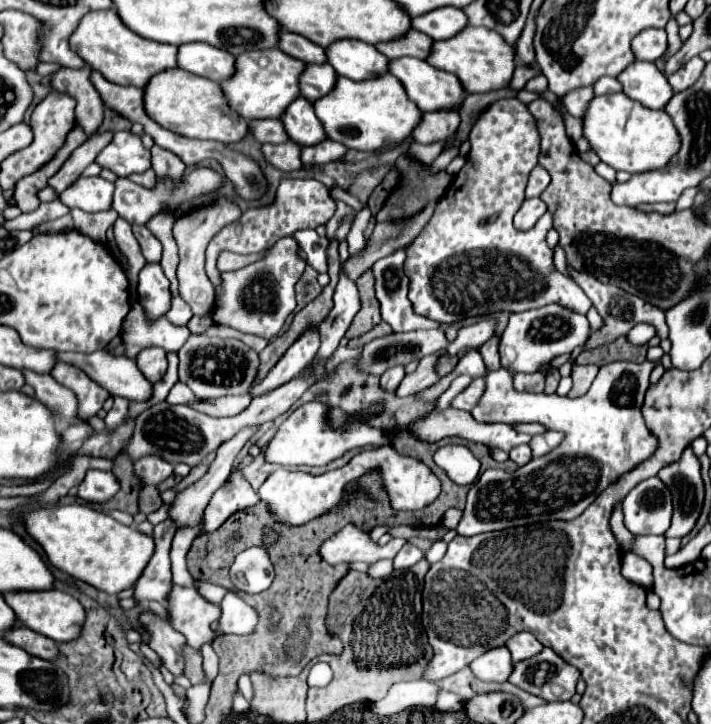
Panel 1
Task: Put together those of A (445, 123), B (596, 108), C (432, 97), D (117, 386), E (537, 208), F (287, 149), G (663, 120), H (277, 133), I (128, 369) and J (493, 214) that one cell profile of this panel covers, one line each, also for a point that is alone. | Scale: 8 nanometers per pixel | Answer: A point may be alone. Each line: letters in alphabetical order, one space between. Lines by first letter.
A
B G
C
D I
E
F
H
J

